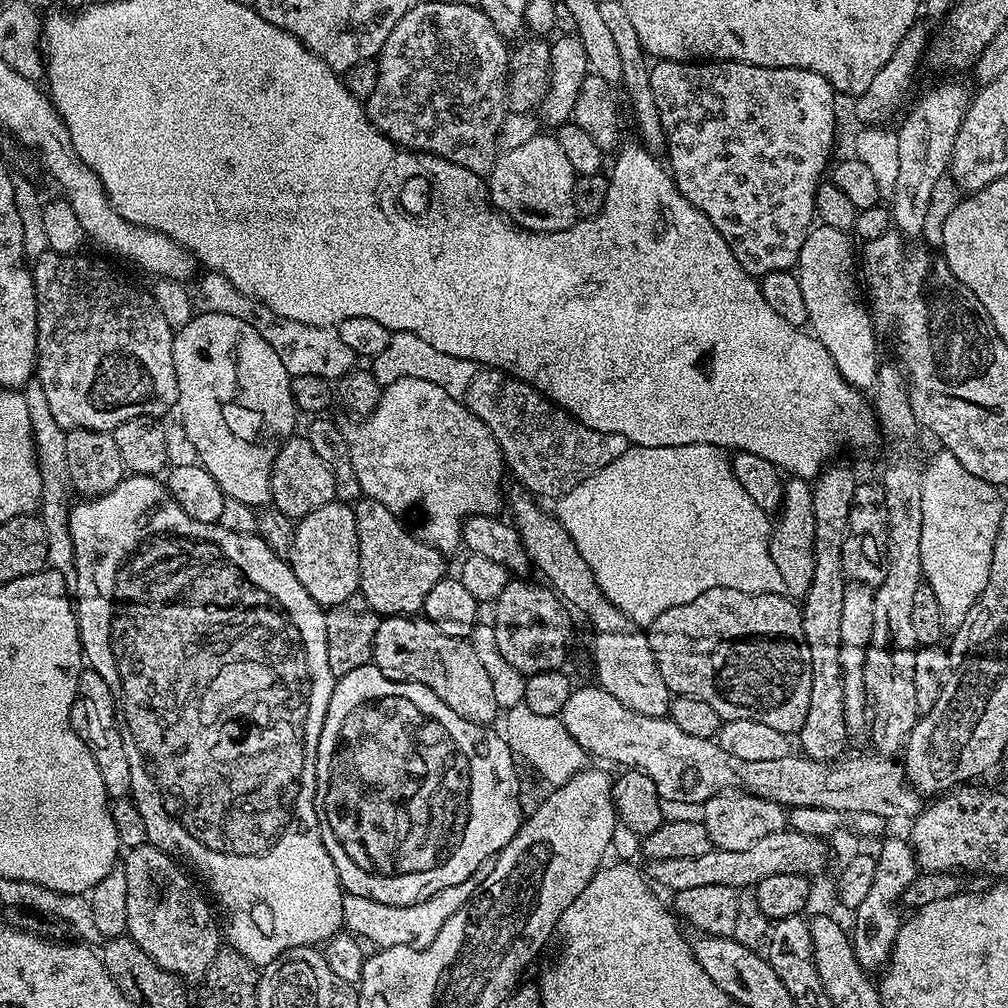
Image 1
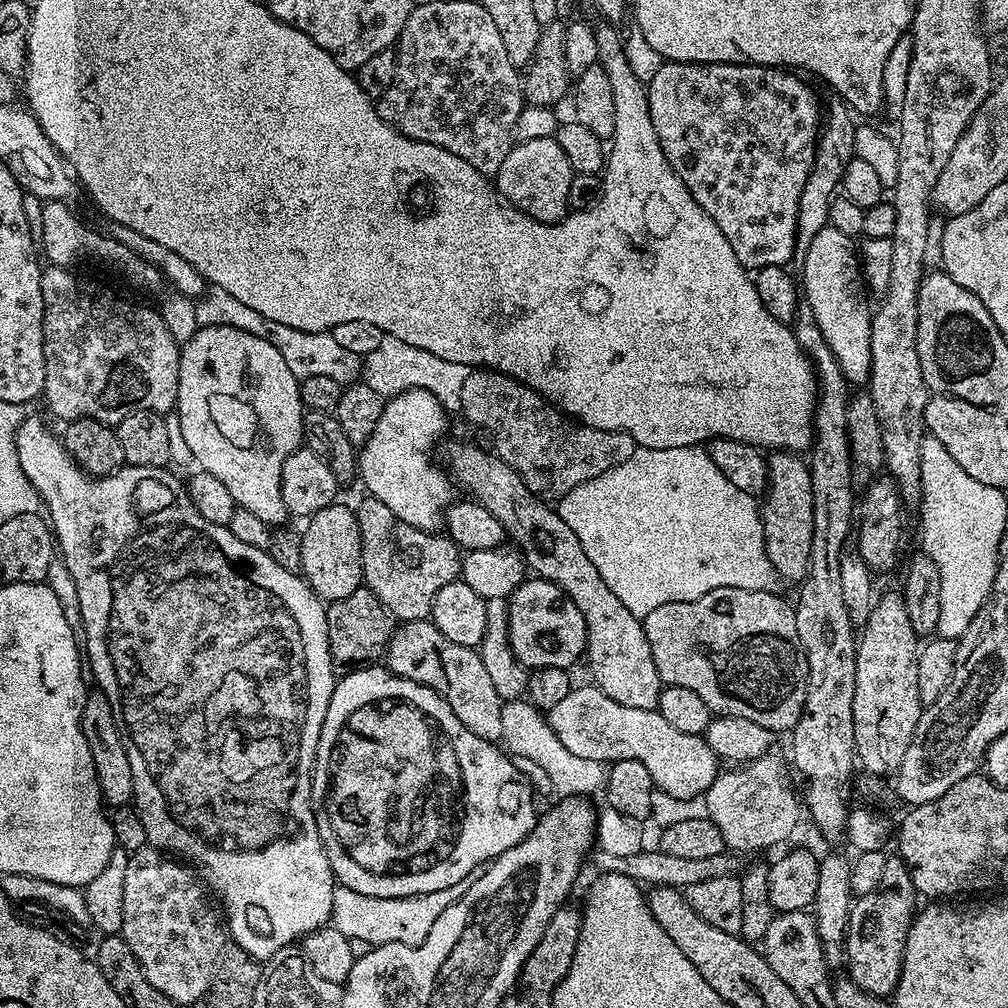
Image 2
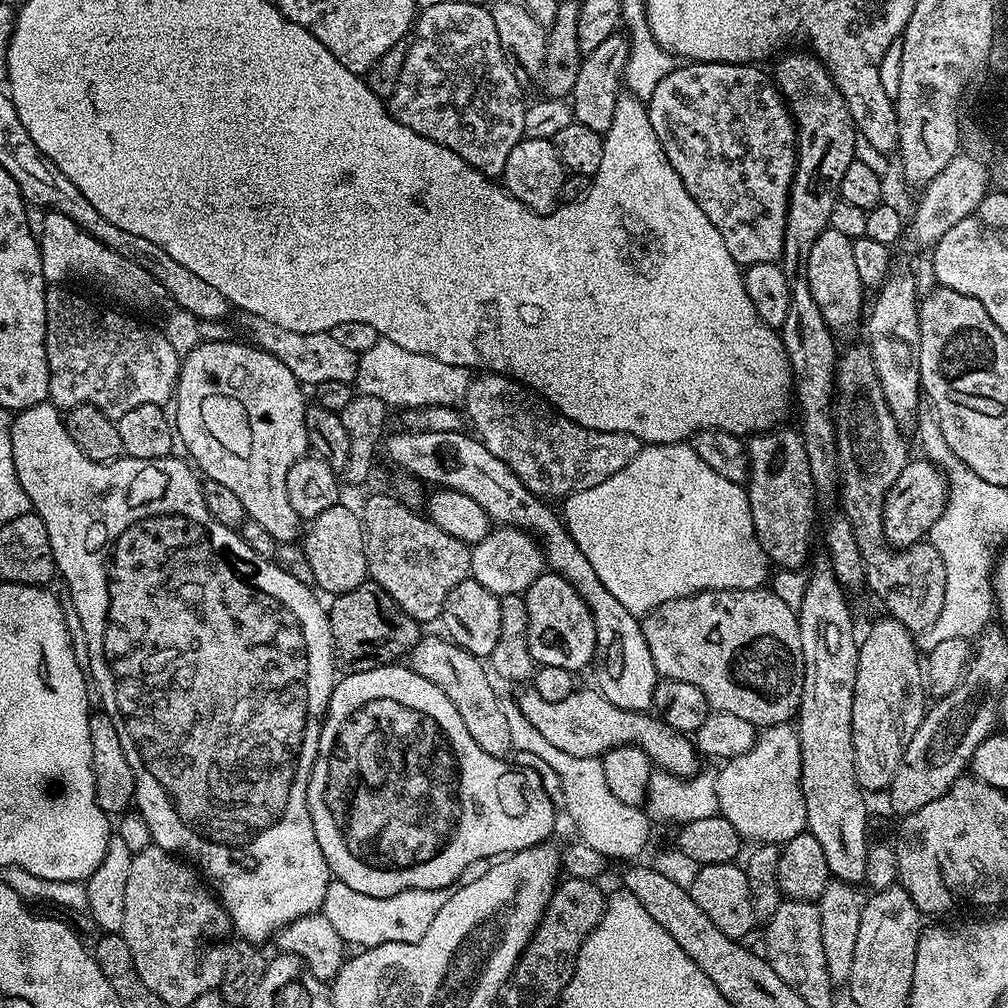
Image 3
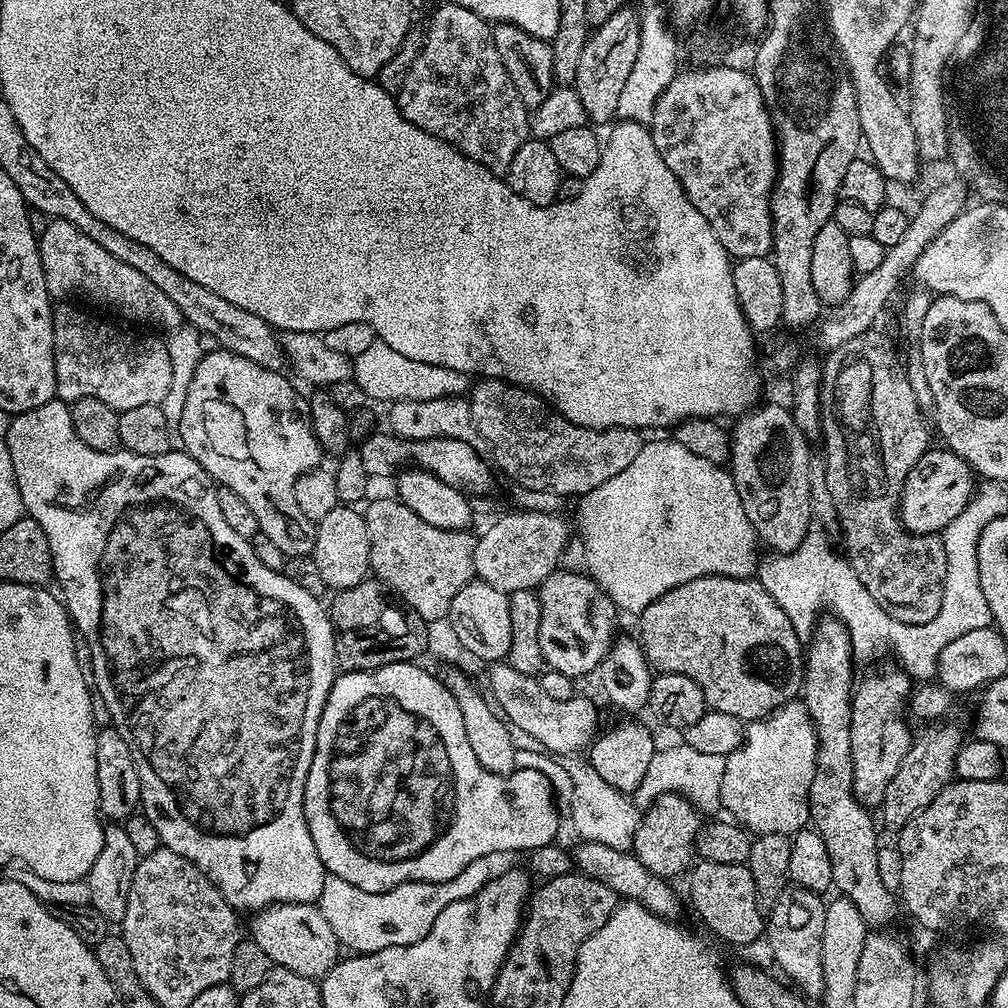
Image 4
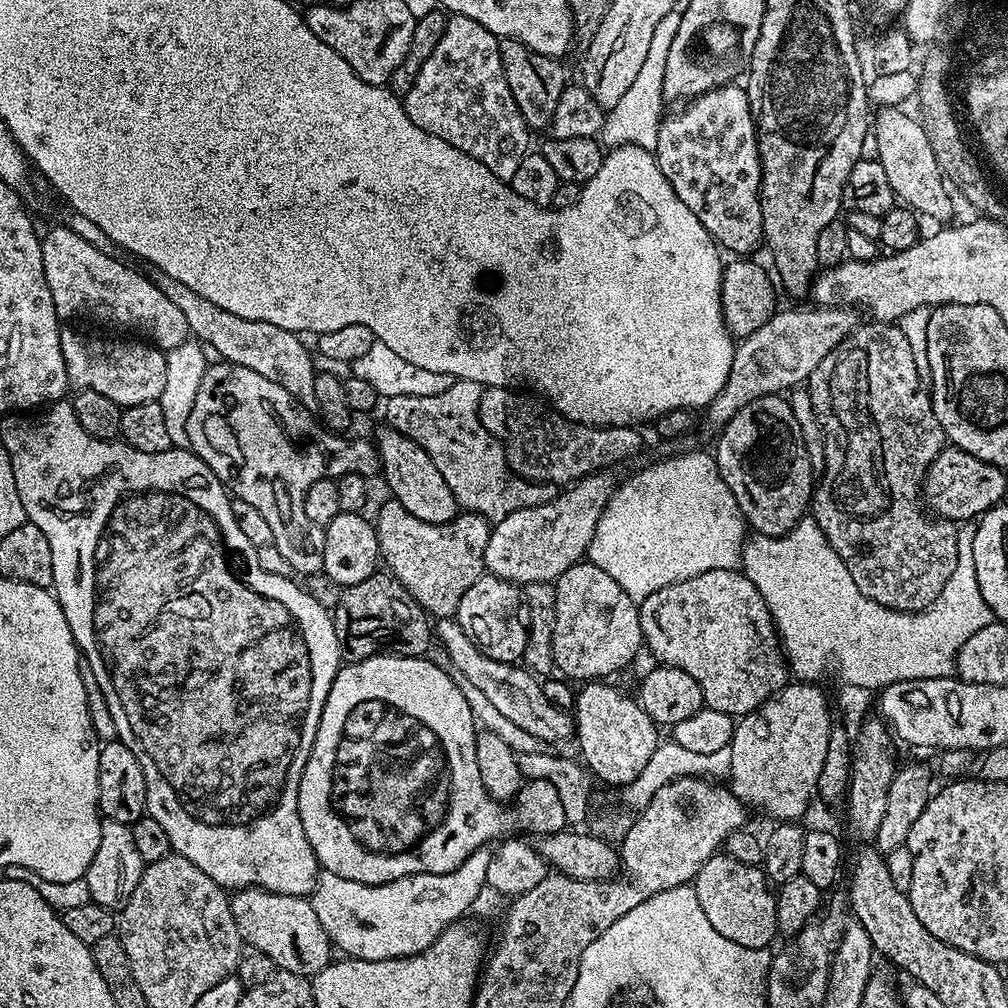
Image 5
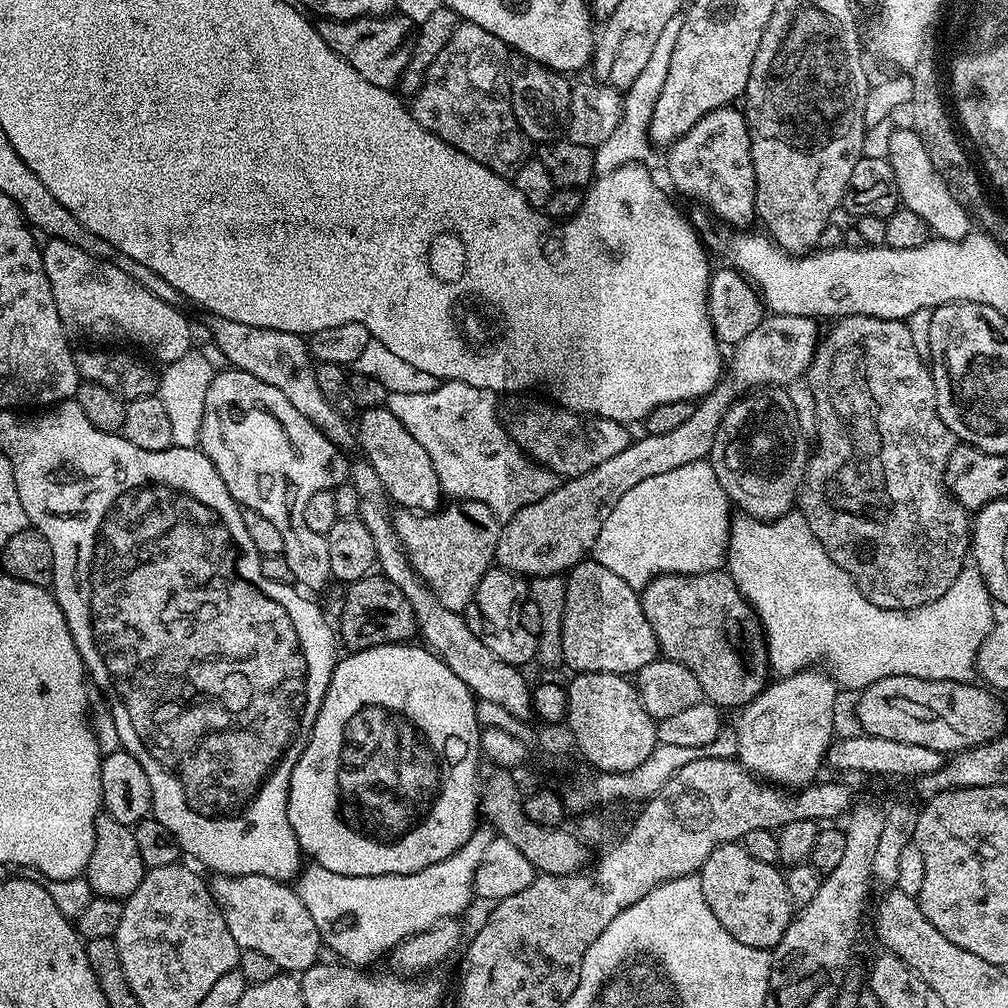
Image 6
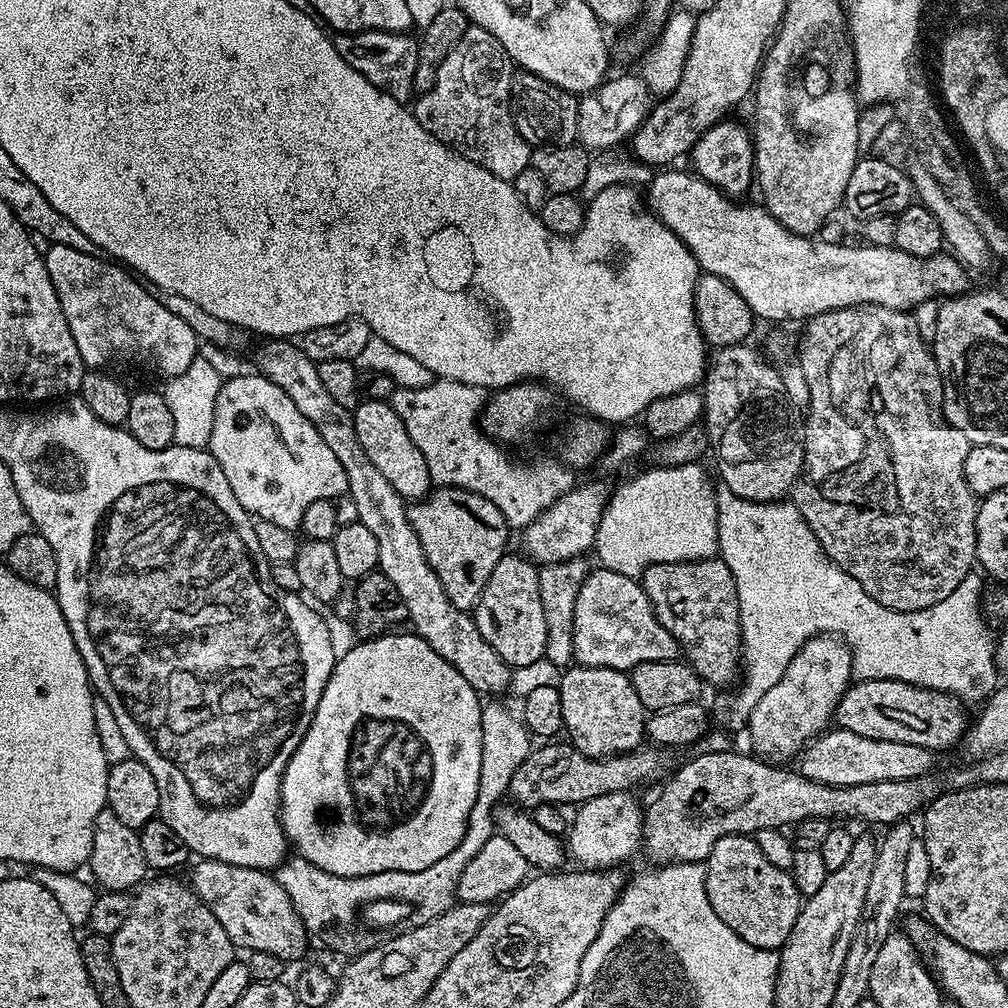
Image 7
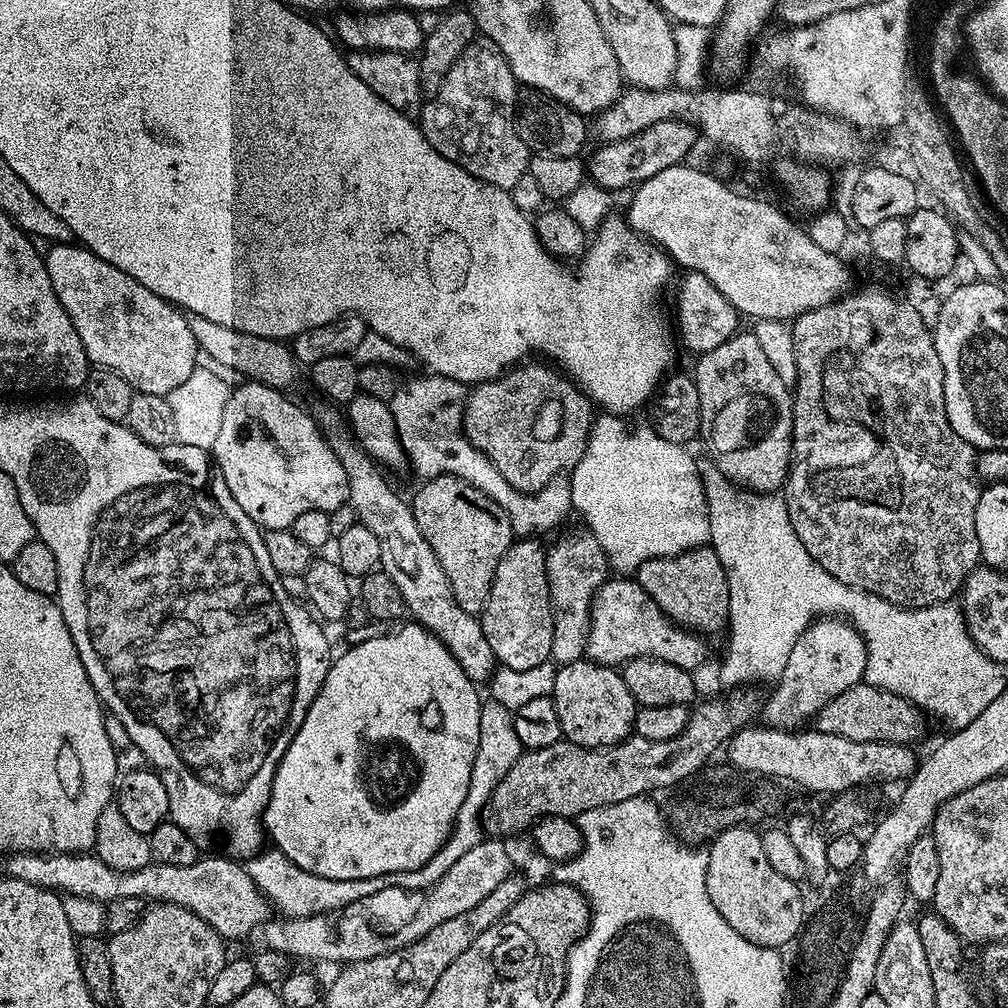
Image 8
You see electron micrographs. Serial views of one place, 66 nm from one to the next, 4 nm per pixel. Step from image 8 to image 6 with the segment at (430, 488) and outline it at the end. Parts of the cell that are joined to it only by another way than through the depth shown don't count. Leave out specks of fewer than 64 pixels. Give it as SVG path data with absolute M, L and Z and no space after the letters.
M461 500L449 505L449 508L444 506L431 514L396 508L392 512L392 525L408 561L424 585L446 610L463 613L474 598L482 574L493 567L502 524L490 506L482 506L482 502Z

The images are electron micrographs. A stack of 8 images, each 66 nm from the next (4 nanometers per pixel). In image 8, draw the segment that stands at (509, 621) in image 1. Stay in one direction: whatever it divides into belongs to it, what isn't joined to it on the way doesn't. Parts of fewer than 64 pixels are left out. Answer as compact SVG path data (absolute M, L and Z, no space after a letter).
M609 578L592 596L588 610L588 650L587 659L596 664L609 666L623 666L634 658L658 658L662 662L670 662L674 666L682 666L682 670L695 673L696 667L708 656L708 648L704 645L705 637L689 629L675 624L667 614L661 610L654 598L642 590L632 578Z

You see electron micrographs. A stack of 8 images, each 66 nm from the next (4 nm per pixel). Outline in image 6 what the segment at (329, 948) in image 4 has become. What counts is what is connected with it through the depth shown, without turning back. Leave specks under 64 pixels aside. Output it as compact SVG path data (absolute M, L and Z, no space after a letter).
M216 874L211 877L210 887L222 918L226 918L226 927L241 950L258 950L258 954L266 954L266 958L270 958L277 969L288 974L304 972L321 959L322 941L318 926L314 926L314 918L310 918L310 912L306 906L302 906L291 883L258 874Z

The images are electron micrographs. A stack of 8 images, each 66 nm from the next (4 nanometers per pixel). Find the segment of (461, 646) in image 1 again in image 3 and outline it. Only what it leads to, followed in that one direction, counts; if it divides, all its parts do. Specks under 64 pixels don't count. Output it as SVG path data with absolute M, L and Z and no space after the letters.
M421 635L406 657L407 667L422 674L426 682L434 682L434 686L438 686L442 694L446 694L446 698L454 702L454 710L462 714L462 722L466 730L470 730L470 738L474 738L474 742L478 742L478 746L482 746L486 754L507 757L513 751L510 729L506 723L501 697L496 697L496 692L488 681L489 673L486 668L484 673L484 668L480 665L483 664L481 657L470 654L443 635L440 636Z

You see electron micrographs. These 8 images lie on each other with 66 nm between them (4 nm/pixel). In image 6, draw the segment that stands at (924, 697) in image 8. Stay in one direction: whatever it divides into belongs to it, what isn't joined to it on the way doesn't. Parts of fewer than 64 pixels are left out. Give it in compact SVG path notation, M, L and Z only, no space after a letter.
M798 510L790 511L777 520L733 515L732 529L728 531L726 571L734 578L738 590L748 599L764 630L768 667L773 677L789 676L813 666L823 666L841 689L849 688L852 694L869 688L876 680L891 676L950 682L971 681L977 675L976 655L994 623L992 595L988 593L982 574L972 562L964 563L958 578L950 582L950 590L946 590L942 598L926 606L902 610L874 606L874 602L870 602L862 590L858 590L850 574L846 574L846 570L842 570L842 566L838 566L838 562L826 554L822 542L814 538L810 522L806 522Z

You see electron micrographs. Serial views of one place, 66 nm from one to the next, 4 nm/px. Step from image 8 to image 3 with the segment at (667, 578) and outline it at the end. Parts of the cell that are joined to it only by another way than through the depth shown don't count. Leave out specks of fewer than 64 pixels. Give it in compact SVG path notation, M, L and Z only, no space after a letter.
M767 587L751 588L750 590L732 590L730 588L713 588L696 592L692 596L683 596L662 602L653 612L643 617L642 627L646 646L650 646L650 658L654 658L657 677L678 682L690 682L690 686L698 686L702 694L706 694L709 709L735 714L737 718L746 718L746 722L759 726L761 729L773 728L775 724L789 723L799 713L802 698L802 682L804 681L804 663L802 662L802 638L800 637L800 617L797 609L791 604L782 602L778 594Z

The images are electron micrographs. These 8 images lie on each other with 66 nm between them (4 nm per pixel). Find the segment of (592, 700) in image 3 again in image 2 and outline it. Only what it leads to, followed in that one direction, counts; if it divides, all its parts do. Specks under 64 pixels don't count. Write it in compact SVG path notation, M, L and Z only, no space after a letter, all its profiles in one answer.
M585 682L581 688L580 685L573 687L563 702L547 709L546 717L554 734L558 734L558 742L562 742L562 746L566 746L570 754L578 754L578 758L597 760L603 766L617 760L642 762L642 766L650 770L653 785L674 798L703 797L722 771L722 761L716 757L714 750L710 750L703 736L682 734L682 730L670 726L670 722L666 722L666 718L662 718L662 714L655 710L634 710L634 706L622 706L622 702L614 702L614 698L602 694L602 690L591 682Z

